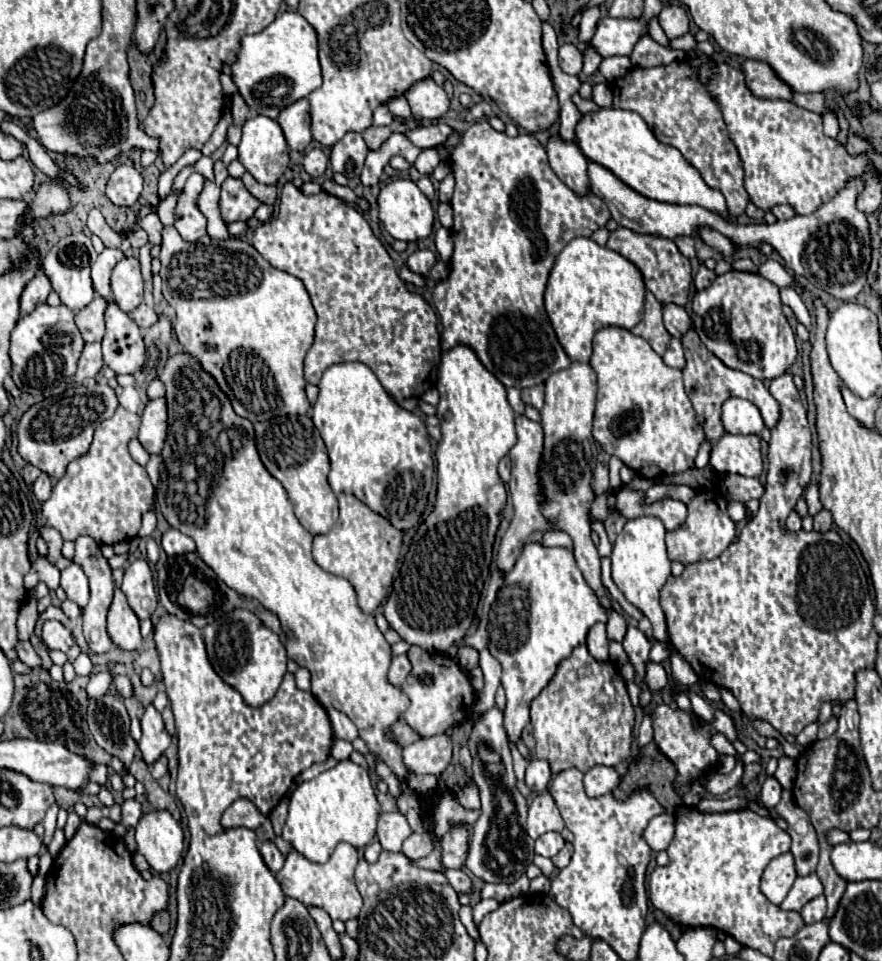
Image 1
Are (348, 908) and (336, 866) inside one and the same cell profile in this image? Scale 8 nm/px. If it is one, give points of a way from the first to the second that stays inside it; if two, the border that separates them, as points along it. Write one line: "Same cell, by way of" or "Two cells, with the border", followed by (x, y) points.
Same cell, by way of (338, 888)

